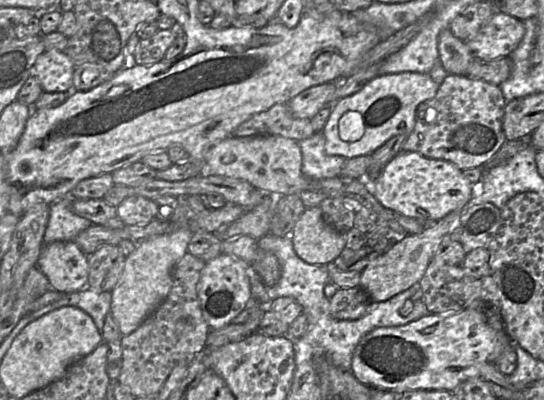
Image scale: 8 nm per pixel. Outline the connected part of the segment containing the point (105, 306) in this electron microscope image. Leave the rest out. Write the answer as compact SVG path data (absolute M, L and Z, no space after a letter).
M84 288L78 292L65 294L58 301L44 306L27 314L27 318L37 318L64 306L77 307L95 322L98 330L102 333L105 318L111 312L111 292L95 292L90 288Z

